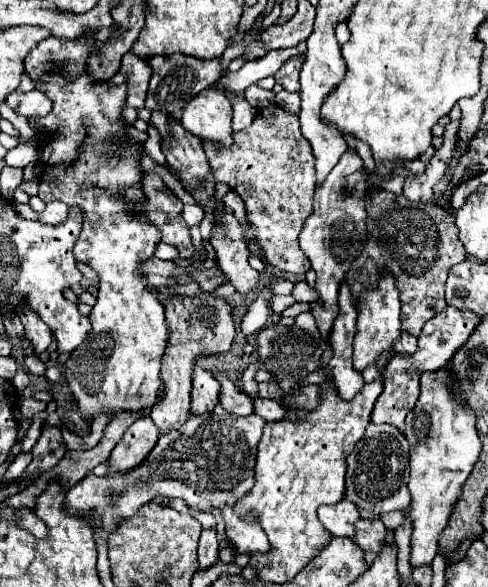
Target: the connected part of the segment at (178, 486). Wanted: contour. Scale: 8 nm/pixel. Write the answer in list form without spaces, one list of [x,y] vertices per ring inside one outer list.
[[[217,403],[215,409],[209,411],[207,415],[189,413],[189,419],[187,419],[187,423],[183,423],[183,427],[179,427],[175,431],[167,431],[167,435],[159,437],[159,441],[155,443],[155,447],[151,449],[147,459],[143,459],[143,463],[139,463],[139,467],[135,467],[131,471],[123,471],[123,473],[109,473],[105,477],[97,477],[93,473],[83,477],[77,485],[73,485],[65,493],[63,511],[71,517],[89,519],[93,523],[95,531],[97,531],[95,515],[99,515],[101,517],[101,537],[109,539],[119,529],[119,523],[123,523],[123,519],[129,519],[131,515],[135,515],[139,511],[139,507],[143,507],[145,503],[155,501],[157,497],[161,497],[161,499],[179,497],[187,505],[191,505],[193,509],[199,509],[199,511],[209,513],[211,507],[219,507],[223,513],[225,525],[227,525],[225,527],[227,539],[235,549],[235,553],[253,553],[253,551],[263,553],[269,549],[269,541],[267,541],[265,531],[257,523],[243,523],[233,513],[233,505],[237,499],[241,499],[253,487],[253,467],[255,467],[253,451],[257,449],[257,443],[261,439],[261,429],[265,425],[267,425],[267,421],[255,413],[247,415],[247,417],[229,415],[221,403]]]

